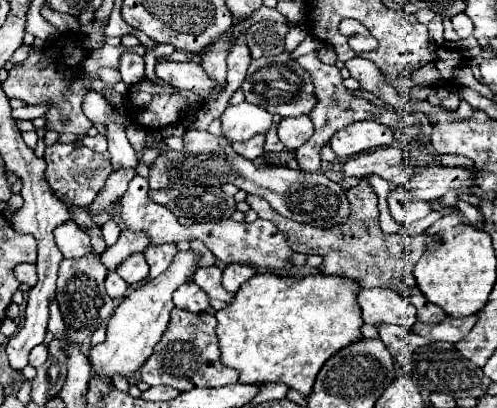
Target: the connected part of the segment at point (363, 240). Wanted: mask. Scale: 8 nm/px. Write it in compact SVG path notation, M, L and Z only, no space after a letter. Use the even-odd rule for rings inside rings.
M361 179L357 187L351 187L347 191L347 199L351 203L351 215L347 217L347 227L345 229L315 229L311 225L301 225L293 219L287 219L279 213L275 213L267 201L263 201L263 197L257 195L247 195L247 203L251 205L253 211L257 211L257 215L261 219L269 219L273 221L279 231L285 235L289 247L295 253L305 253L305 255L323 255L323 263L321 263L321 271L327 275L337 275L337 277L345 277L355 281L359 287L389 287L395 289L401 297L405 297L409 303L413 303L413 307L417 309L417 319L423 323L439 323L445 319L443 311L439 311L439 307L435 307L433 303L423 301L423 293L419 291L413 277L413 269L415 263L419 261L419 257L423 255L425 249L425 235L419 235L415 239L407 239L399 233L395 235L387 235L379 229L379 209L377 209L377 195L373 191L373 187Z

